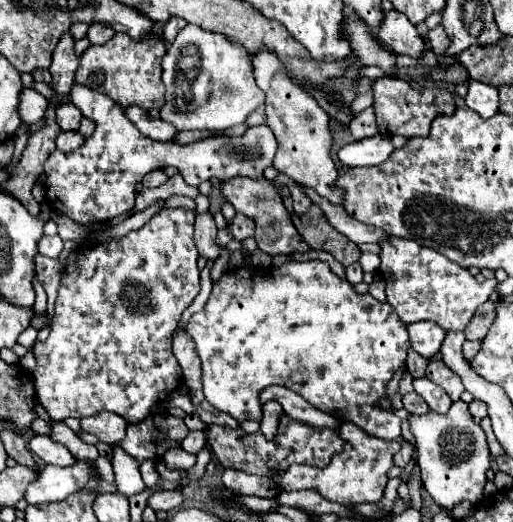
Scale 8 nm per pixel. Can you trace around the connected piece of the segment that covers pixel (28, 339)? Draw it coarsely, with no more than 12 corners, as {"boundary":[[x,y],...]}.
{"boundary":[[27,329],[19,335],[17,343],[31,349],[37,341],[37,329]]}

